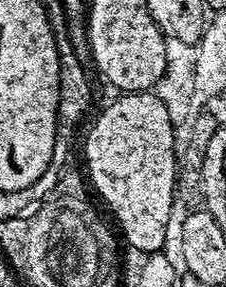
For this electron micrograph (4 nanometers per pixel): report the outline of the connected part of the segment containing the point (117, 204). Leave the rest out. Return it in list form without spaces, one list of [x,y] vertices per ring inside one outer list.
[[[145,91],[143,93],[126,93],[126,94],[117,96],[117,98],[118,98],[117,101],[114,102],[113,105],[106,106],[105,109],[102,110],[101,113],[97,115],[96,122],[93,123],[92,130],[89,131],[88,138],[86,138],[84,141],[84,157],[86,160],[88,160],[88,173],[90,176],[92,176],[92,185],[94,188],[97,189],[98,192],[100,192],[101,199],[104,200],[105,203],[108,204],[110,208],[112,208],[112,213],[114,216],[116,216],[117,223],[120,224],[121,230],[119,229],[119,232],[122,234],[122,237],[123,237],[122,232],[124,232],[124,237],[126,239],[125,242],[127,242],[128,245],[133,245],[134,247],[138,248],[140,251],[146,253],[147,255],[158,253],[158,252],[161,252],[161,249],[163,247],[163,239],[165,238],[165,232],[166,232],[166,221],[169,218],[170,207],[171,207],[172,203],[174,202],[174,198],[177,196],[176,170],[178,168],[178,156],[175,151],[174,126],[170,119],[170,115],[167,114],[166,107],[164,107],[163,104],[158,100],[155,92]]]

